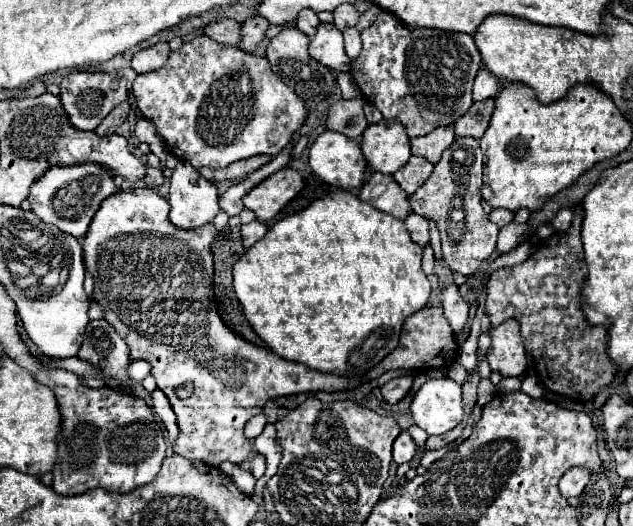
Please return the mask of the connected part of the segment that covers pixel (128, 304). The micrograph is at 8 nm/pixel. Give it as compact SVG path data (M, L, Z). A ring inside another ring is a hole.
M129 189L117 191L107 197L99 211L95 213L89 231L83 239L83 263L85 269L95 279L95 295L93 299L103 307L105 319L115 327L115 331L127 341L131 357L143 359L151 365L151 375L157 381L157 387L167 395L171 407L177 415L179 425L179 439L173 443L173 451L187 457L199 459L213 467L219 467L225 461L235 465L247 461L253 451L251 439L245 437L245 423L261 413L263 405L269 399L283 397L283 395L297 395L297 393L313 393L313 391L345 391L353 389L363 381L377 379L389 369L429 369L429 367L443 367L455 361L457 355L457 341L449 327L449 321L443 315L441 305L427 305L415 315L405 319L401 329L399 345L393 353L389 353L377 367L365 373L363 379L343 379L337 375L321 373L309 369L301 363L287 361L269 349L255 347L235 335L231 329L225 327L217 313L217 303L213 295L213 253L211 245L217 237L215 227L209 223L199 227L197 231L177 231L169 223L169 203L161 197L155 189ZM181 383L193 385L193 395L189 399L179 399L175 395L175 387Z

